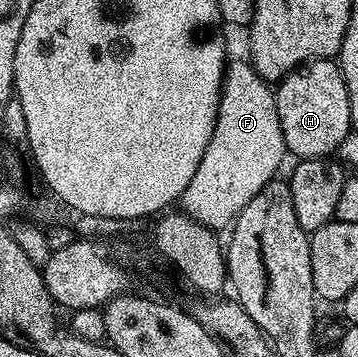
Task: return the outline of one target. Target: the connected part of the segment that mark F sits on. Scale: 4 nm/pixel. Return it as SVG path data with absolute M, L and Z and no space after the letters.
M250 61L226 63L223 72L223 87L219 93L219 114L215 117L213 136L189 188L185 188L181 199L200 226L216 228L230 227L235 218L278 174L283 154L288 153L281 132L281 120L277 120L275 91L259 75Z

